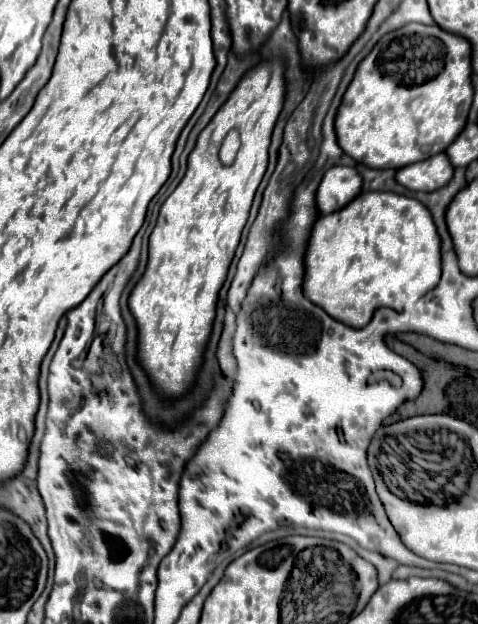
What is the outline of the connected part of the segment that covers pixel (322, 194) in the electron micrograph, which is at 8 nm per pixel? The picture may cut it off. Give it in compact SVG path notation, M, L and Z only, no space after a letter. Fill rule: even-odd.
M332 166L324 172L316 190L316 208L330 214L344 208L362 192L362 176L352 166Z

